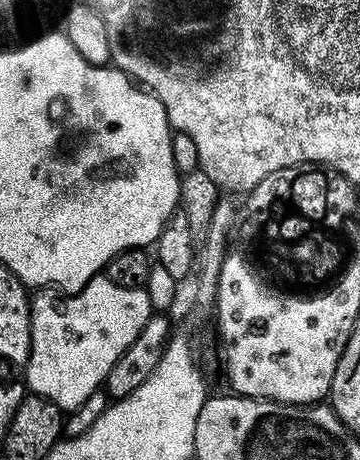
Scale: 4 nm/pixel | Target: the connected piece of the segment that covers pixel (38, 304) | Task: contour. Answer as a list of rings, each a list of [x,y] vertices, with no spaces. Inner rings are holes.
[[[105,276],[94,277],[83,290],[69,296],[50,288],[39,289],[30,300],[30,359],[24,364],[29,393],[52,400],[63,412],[80,408],[80,404],[105,383],[112,364],[116,364],[128,344],[140,336],[140,328],[148,324],[151,313],[145,288],[120,288],[120,284],[112,284]]]

